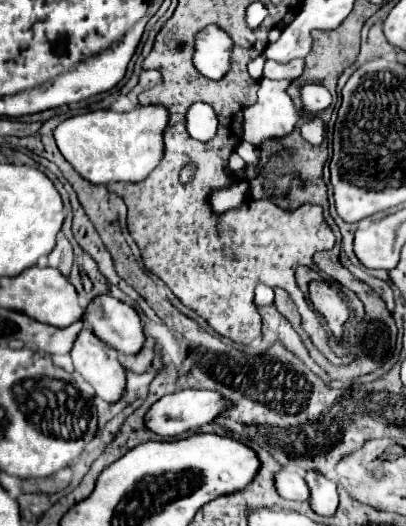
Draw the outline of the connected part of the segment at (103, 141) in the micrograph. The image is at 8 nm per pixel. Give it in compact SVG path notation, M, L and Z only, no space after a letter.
M138 106L130 112L96 110L64 120L54 130L54 140L72 168L92 184L142 182L162 160L162 134L168 126L164 106Z

